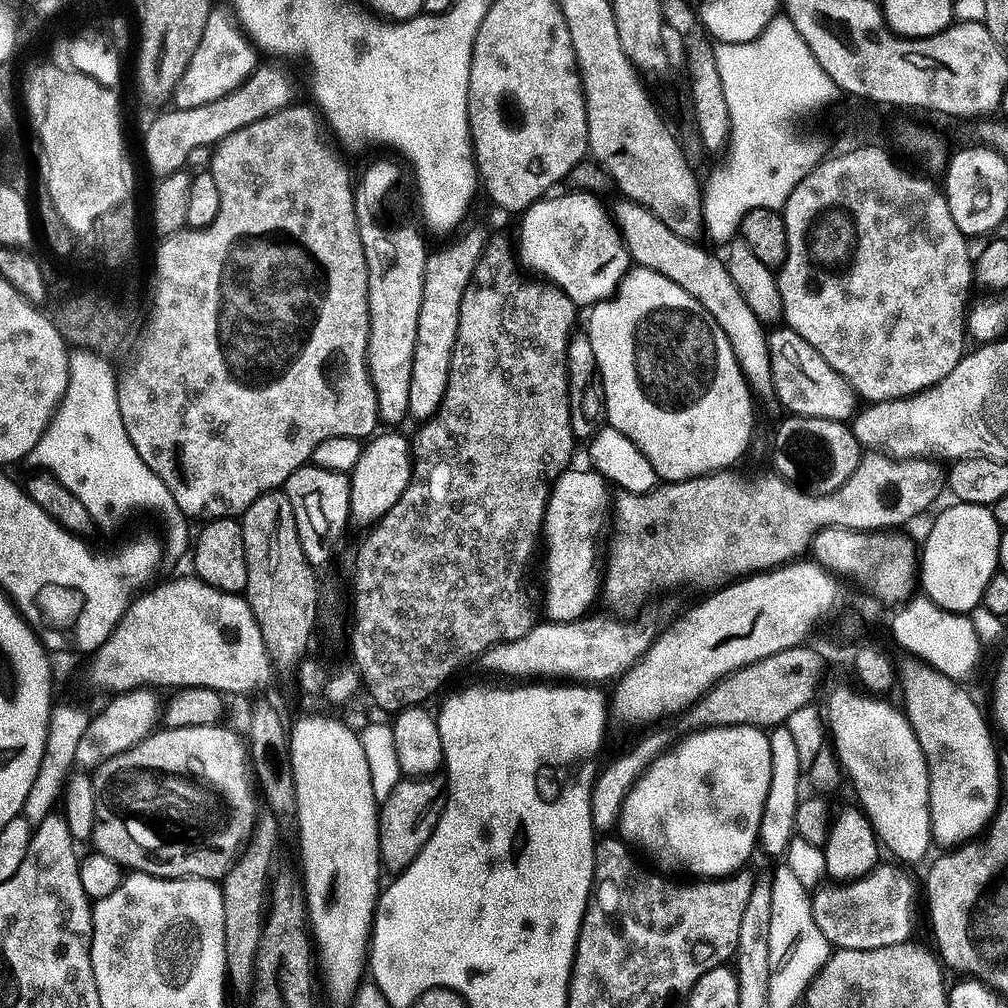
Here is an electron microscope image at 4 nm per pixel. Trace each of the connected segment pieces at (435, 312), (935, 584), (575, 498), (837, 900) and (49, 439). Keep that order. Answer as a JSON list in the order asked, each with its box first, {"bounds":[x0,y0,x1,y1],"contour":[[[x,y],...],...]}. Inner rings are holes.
[{"bounds":[409,228,490,424],"contour":[[[474,228],[460,237],[454,245],[431,253],[425,268],[423,302],[419,316],[416,352],[412,366],[409,417],[425,424],[436,416],[449,385],[450,364],[458,340],[458,323],[461,317],[462,298],[476,273],[478,262],[490,242],[485,232]]]},{"bounds":[920,503,1003,615],"contour":[[[955,503],[936,520],[920,556],[920,586],[925,596],[938,607],[956,615],[969,615],[984,600],[990,579],[999,571],[998,547],[1003,529],[991,509],[977,504]]]},{"bounds":[542,470,614,624],"contour":[[[569,470],[563,472],[556,483],[552,486],[552,493],[548,499],[548,505],[546,506],[546,518],[544,519],[544,530],[542,533],[542,544],[546,549],[548,547],[548,561],[544,564],[544,608],[548,611],[547,619],[553,624],[574,624],[577,623],[589,615],[593,611],[592,608],[596,604],[596,599],[599,601],[602,596],[602,556],[600,560],[600,548],[596,545],[596,535],[600,530],[610,524],[610,513],[614,508],[614,496],[613,493],[608,493],[610,489],[609,481],[605,480],[599,472],[595,470],[589,470],[589,472],[576,472],[577,470]]]},{"bounds":[812,866,916,950],"contour":[[[881,866],[874,869],[869,876],[851,882],[828,882],[815,889],[812,896],[812,913],[814,922],[818,922],[818,930],[831,942],[833,949],[839,950],[882,950],[895,944],[906,944],[913,939],[912,931],[916,928],[916,888],[900,866],[887,868]]]},{"bounds":[30,351,176,526],"contour":[[[73,351],[71,353],[69,362],[68,362],[68,392],[64,396],[64,400],[62,403],[60,403],[60,409],[56,411],[56,416],[55,418],[52,419],[52,425],[48,427],[46,430],[46,434],[42,438],[42,442],[38,442],[38,446],[34,451],[32,451],[32,455],[30,457],[31,463],[36,463],[37,465],[35,466],[39,471],[41,472],[49,472],[54,478],[58,480],[58,482],[62,482],[62,486],[66,486],[66,490],[70,490],[70,494],[76,495],[81,501],[82,501],[82,506],[86,506],[86,510],[90,510],[90,514],[92,515],[93,518],[96,519],[97,525],[104,526],[104,524],[116,524],[119,522],[119,520],[124,520],[127,518],[127,516],[132,516],[135,514],[135,512],[164,512],[169,508],[170,510],[176,508],[176,503],[174,502],[174,498],[170,493],[168,493],[168,487],[164,485],[162,482],[162,478],[158,478],[158,474],[154,474],[154,470],[150,470],[150,466],[146,466],[146,462],[142,462],[142,458],[138,458],[138,450],[134,450],[134,442],[130,442],[130,434],[126,434],[126,422],[122,422],[122,410],[118,406],[118,394],[116,393],[116,385],[118,383],[118,372],[117,369],[112,369],[112,364],[113,361],[109,359],[107,356],[100,356],[96,352],[91,352],[91,351]]]}]

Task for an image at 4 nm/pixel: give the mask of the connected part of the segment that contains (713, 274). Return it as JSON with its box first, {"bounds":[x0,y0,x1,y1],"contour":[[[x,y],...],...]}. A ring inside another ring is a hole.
{"bounds":[612,200,774,393],"contour":[[[620,200],[616,208],[613,207],[612,216],[622,233],[631,261],[670,278],[675,285],[700,302],[730,338],[731,348],[749,385],[755,391],[769,393],[774,387],[769,333],[734,284],[727,263],[721,257],[718,259],[696,246],[691,239],[676,236],[656,215],[638,204]]]}

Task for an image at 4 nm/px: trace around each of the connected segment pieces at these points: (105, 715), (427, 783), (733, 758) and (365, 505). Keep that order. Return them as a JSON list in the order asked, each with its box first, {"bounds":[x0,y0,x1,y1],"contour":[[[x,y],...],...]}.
[{"bounds":[75,688,162,770],"contour":[[[138,688],[134,692],[117,695],[93,719],[90,730],[86,730],[86,738],[78,746],[75,767],[80,770],[101,768],[110,758],[138,746],[146,737],[157,731],[162,720],[162,704],[155,691],[150,688]]]},{"bounds":[380,776,447,874],"contour":[[[440,776],[404,778],[395,786],[380,811],[380,858],[392,874],[408,869],[430,842],[447,804],[447,783]]]},{"bounds":[618,728,772,880],"contour":[[[706,728],[693,731],[680,745],[659,756],[628,792],[618,832],[633,849],[645,852],[664,874],[685,872],[688,878],[718,880],[735,876],[758,852],[762,814],[772,781],[769,733],[759,728]]]},{"bounds":[350,435,414,526],"contour":[[[377,435],[364,444],[362,458],[350,473],[352,481],[352,520],[355,523],[375,526],[406,494],[412,481],[414,467],[414,448],[404,436]]]}]

